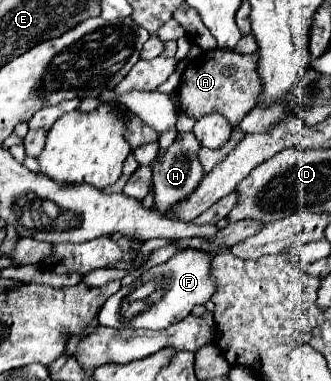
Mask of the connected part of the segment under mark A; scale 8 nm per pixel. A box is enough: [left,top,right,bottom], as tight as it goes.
[176,48,260,126]

